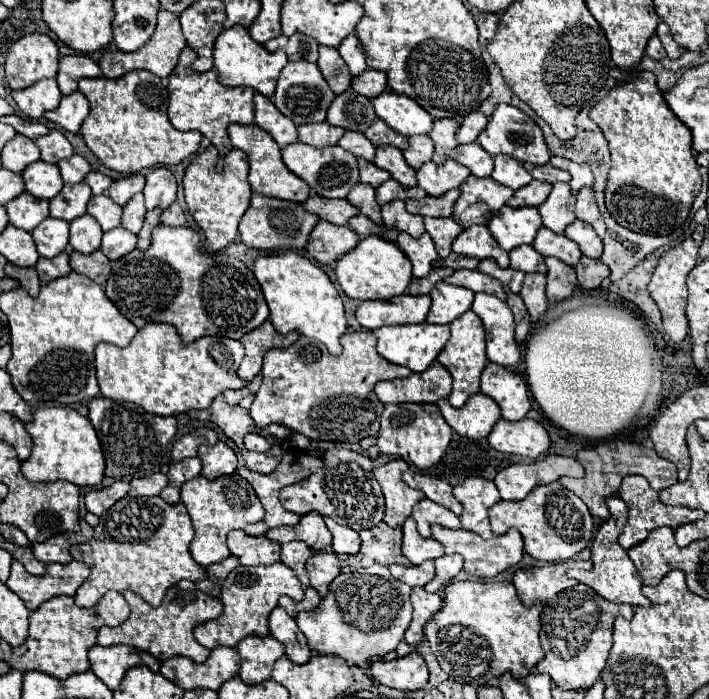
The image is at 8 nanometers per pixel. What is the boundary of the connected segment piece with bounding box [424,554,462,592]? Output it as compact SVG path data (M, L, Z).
M444 554L436 558L436 576L432 582L428 582L424 588L428 592L438 592L442 586L446 586L458 572L462 570L462 558L460 554Z

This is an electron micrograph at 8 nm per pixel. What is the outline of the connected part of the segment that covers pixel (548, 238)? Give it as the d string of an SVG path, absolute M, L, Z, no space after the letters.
M540 228L538 234L536 234L536 240L532 244L542 256L554 256L554 258L560 258L562 262L574 266L578 262L578 258L582 256L580 248L576 246L576 242L572 242L570 238L562 236L562 234L556 234L548 228Z

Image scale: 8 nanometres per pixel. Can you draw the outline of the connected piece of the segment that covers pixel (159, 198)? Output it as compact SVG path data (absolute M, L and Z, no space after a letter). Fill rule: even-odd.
M154 168L146 174L146 186L144 186L144 198L146 198L146 210L152 208L168 208L176 200L176 178L166 168Z

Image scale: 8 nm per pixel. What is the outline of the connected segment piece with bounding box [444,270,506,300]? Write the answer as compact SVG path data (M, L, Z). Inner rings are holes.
M456 270L444 282L454 284L454 286L462 286L462 288L468 288L468 290L474 290L474 292L494 294L500 300L506 300L506 292L502 288L502 284L496 278L492 278L488 274L482 274L478 270Z

